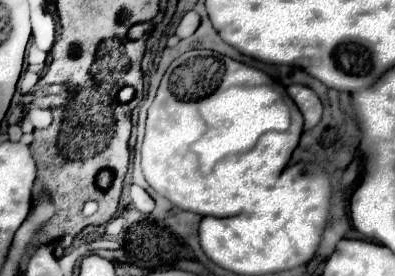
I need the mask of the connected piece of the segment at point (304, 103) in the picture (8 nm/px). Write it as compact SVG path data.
M293 84L287 88L287 94L293 98L293 102L299 106L303 118L305 118L305 130L311 130L313 126L319 124L321 120L321 102L317 98L317 94L307 88L307 86L299 86L299 84Z

